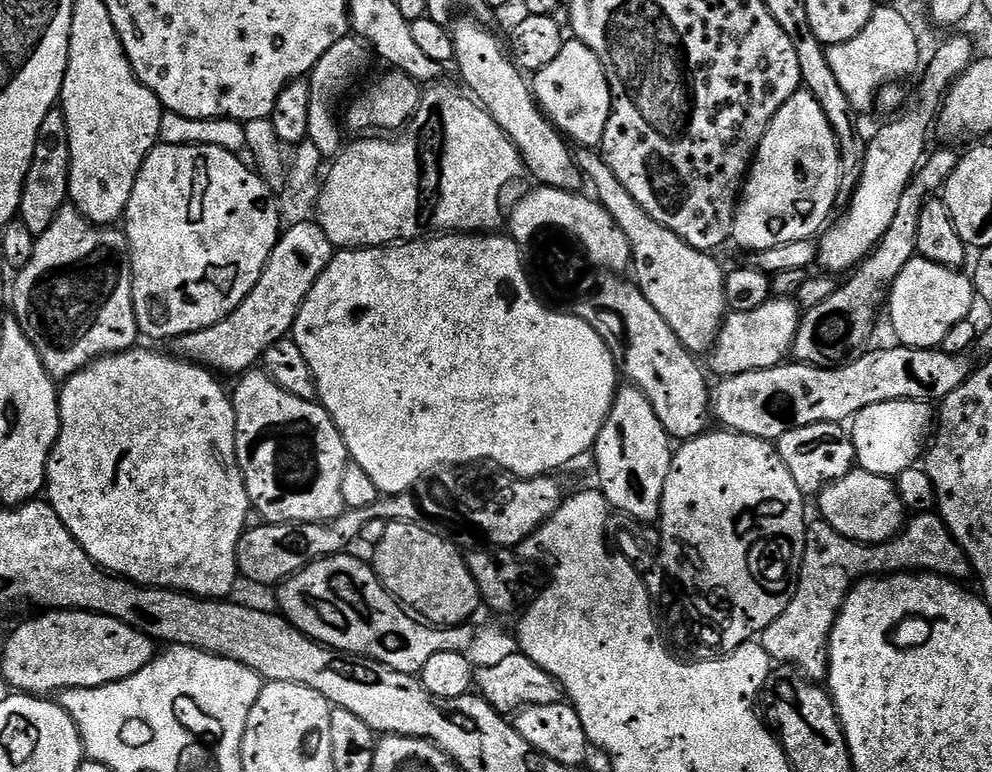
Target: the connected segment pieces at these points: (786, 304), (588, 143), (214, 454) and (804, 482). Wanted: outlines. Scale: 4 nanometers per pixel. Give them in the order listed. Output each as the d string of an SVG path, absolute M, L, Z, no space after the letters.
M773 298L758 306L758 310L729 311L720 328L716 346L710 353L717 377L737 376L785 363L795 349L801 319L801 309L792 298Z
M575 38L565 39L562 50L558 50L558 58L535 73L530 87L544 115L573 145L590 149L599 146L612 113L612 91L602 62L590 46Z
M137 346L129 352L102 356L63 381L59 389L60 433L48 460L46 500L58 518L62 518L66 530L74 534L82 550L86 550L86 554L105 572L149 588L175 588L178 592L199 596L201 600L226 600L233 595L231 592L235 590L236 580L240 576L238 549L242 534L248 528L250 505L236 453L236 411L231 395L227 391L224 393L223 386L215 378L207 367L195 362L172 354L163 356L160 352L151 352L148 348Z
M815 424L802 426L782 434L778 451L790 478L805 494L819 494L829 488L834 481L857 467L854 442L847 427L839 424Z

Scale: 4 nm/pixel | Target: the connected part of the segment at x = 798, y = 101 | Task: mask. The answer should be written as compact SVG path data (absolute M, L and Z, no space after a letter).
M807 90L795 92L786 106L774 114L772 125L766 130L756 157L752 160L752 167L748 170L736 205L732 240L738 247L749 248L752 254L759 254L774 246L786 246L786 242L813 239L829 223L828 215L831 214L836 199L841 199L841 196L840 147L828 115L822 106L818 106L818 98L814 98L814 94Z

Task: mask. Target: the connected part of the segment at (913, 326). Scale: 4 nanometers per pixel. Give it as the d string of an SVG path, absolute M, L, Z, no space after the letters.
M914 258L906 262L902 274L898 274L898 278L892 283L886 312L888 308L892 328L900 339L897 341L903 347L939 349L944 343L946 334L950 334L950 330L954 330L958 322L969 319L971 306L976 298L971 275L947 268L938 262Z

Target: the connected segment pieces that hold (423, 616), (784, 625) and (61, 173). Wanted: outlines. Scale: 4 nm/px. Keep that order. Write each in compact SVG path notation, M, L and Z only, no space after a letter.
M397 518L386 526L382 542L374 545L374 567L384 589L409 613L435 627L454 628L457 624L468 624L471 616L482 608L482 601L465 553L460 553L444 536L447 535Z
M935 511L913 515L901 531L881 544L860 544L838 534L829 524L813 523L794 598L783 614L760 633L758 643L777 665L799 668L809 680L827 681L828 643L849 592L861 580L897 574L931 574L964 582L973 575L972 560Z
M53 110L42 118L42 126L38 130L38 142L36 143L36 157L32 160L32 165L28 171L28 176L24 180L24 189L20 199L19 219L32 231L35 237L46 234L54 222L56 215L69 203L68 183L70 182L70 134L66 126L66 118L63 111Z

